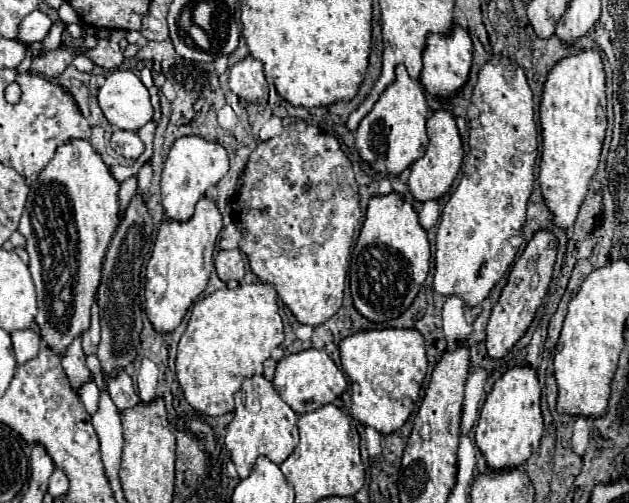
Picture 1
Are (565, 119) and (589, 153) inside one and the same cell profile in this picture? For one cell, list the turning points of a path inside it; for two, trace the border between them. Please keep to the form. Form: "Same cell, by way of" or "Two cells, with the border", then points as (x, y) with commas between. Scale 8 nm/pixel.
Same cell, by way of (579, 134)

